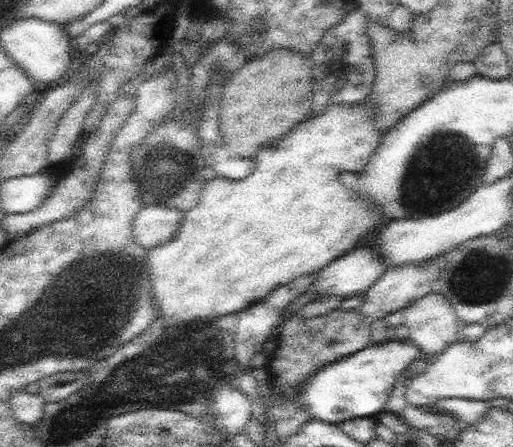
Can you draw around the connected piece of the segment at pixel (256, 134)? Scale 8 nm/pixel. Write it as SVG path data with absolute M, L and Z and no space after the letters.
M281 48L257 56L226 81L220 103L220 130L232 153L255 157L260 146L287 135L310 115L313 105L311 54Z

